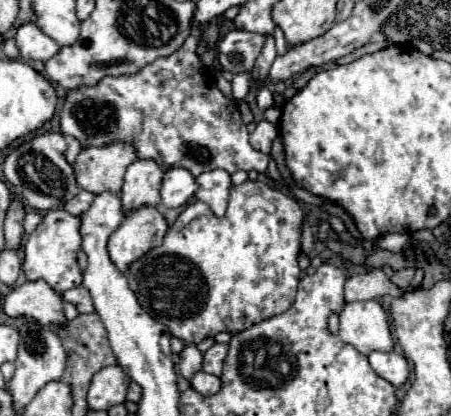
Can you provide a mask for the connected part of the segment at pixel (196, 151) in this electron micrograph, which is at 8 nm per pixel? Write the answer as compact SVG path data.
M190 35L186 43L174 51L170 57L160 57L154 63L146 65L136 75L126 77L104 77L94 87L82 87L68 91L64 103L60 105L60 129L64 135L72 135L82 141L84 147L98 147L110 141L130 141L140 159L154 159L160 167L184 167L192 175L200 175L212 169L224 169L230 175L236 171L258 171L266 173L270 157L256 151L248 141L248 129L242 121L238 111L238 103L226 97L218 87L212 73L204 73L200 65L198 53L198 39Z

